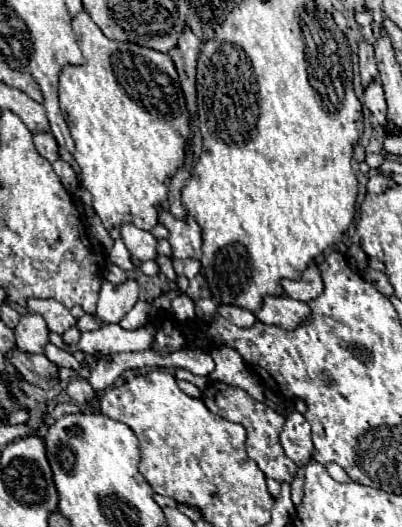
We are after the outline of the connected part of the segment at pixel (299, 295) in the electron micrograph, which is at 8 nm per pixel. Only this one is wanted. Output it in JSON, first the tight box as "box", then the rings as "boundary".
{"box":[282,265,324,301],"boundary":[[[310,265],[304,271],[304,277],[300,281],[286,281],[284,279],[282,287],[288,297],[298,299],[298,301],[312,301],[324,291],[324,283],[322,283],[322,275],[320,275],[318,265]]]}

